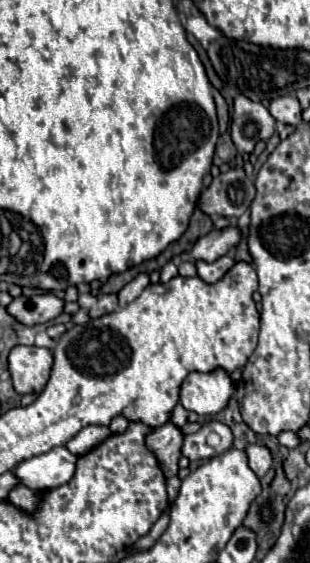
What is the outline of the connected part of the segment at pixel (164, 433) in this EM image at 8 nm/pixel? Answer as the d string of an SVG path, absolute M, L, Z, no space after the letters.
M167 422L161 428L155 428L147 436L145 442L147 442L149 452L153 452L153 456L161 464L163 474L167 478L175 476L177 474L177 462L181 458L181 444L183 444L181 430L177 426L173 426L171 422Z

